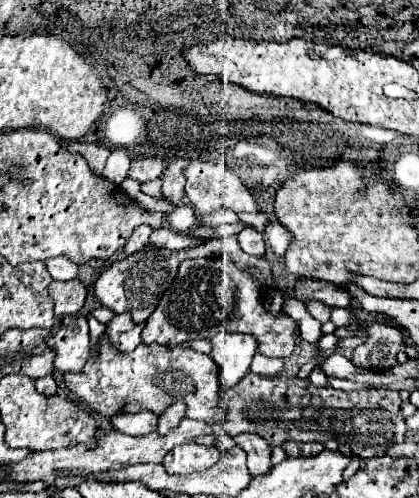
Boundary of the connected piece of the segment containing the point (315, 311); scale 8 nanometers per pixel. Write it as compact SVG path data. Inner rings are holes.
M313 300L313 302L307 302L307 310L311 312L311 316L313 318L317 318L319 322L327 322L329 320L329 306L325 306L323 302L317 302L317 300Z

